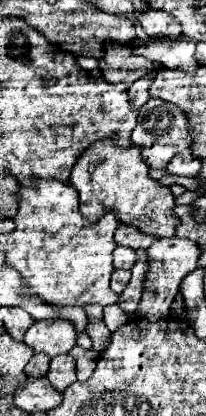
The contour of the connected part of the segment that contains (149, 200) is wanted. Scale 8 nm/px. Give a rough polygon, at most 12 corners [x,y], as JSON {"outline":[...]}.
{"outline":[[100,140],[70,184],[80,212],[114,210],[142,232],[172,236],[168,186],[148,176],[140,146]]}

